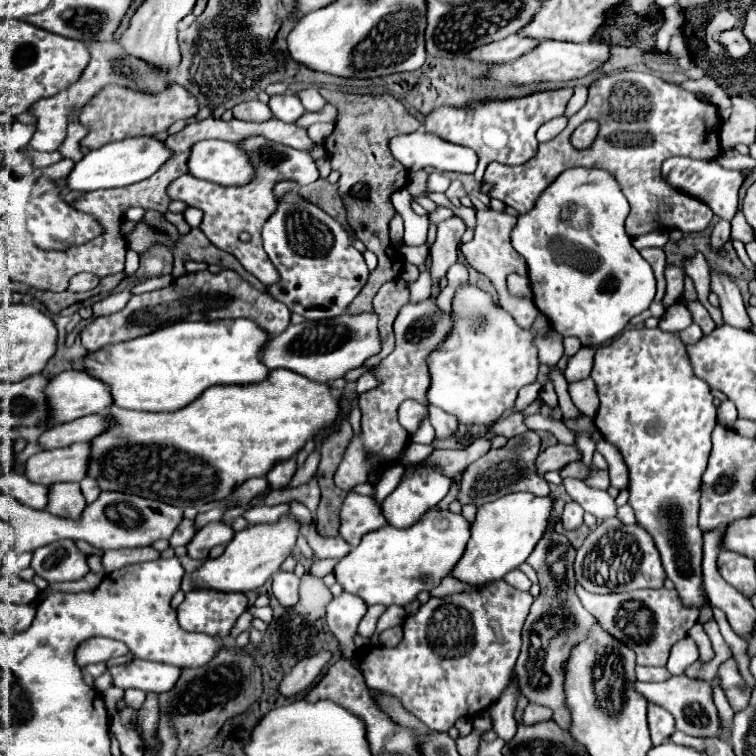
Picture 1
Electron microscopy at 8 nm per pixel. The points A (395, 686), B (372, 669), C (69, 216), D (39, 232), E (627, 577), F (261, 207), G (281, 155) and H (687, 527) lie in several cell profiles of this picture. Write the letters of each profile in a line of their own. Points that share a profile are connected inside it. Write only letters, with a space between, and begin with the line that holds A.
A B
C D
E
F G
H

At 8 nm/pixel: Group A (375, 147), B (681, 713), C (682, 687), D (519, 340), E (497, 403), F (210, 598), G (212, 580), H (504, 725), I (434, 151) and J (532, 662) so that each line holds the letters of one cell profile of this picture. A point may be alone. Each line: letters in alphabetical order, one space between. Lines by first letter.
A
B C
D E
F
G
H
I
J

